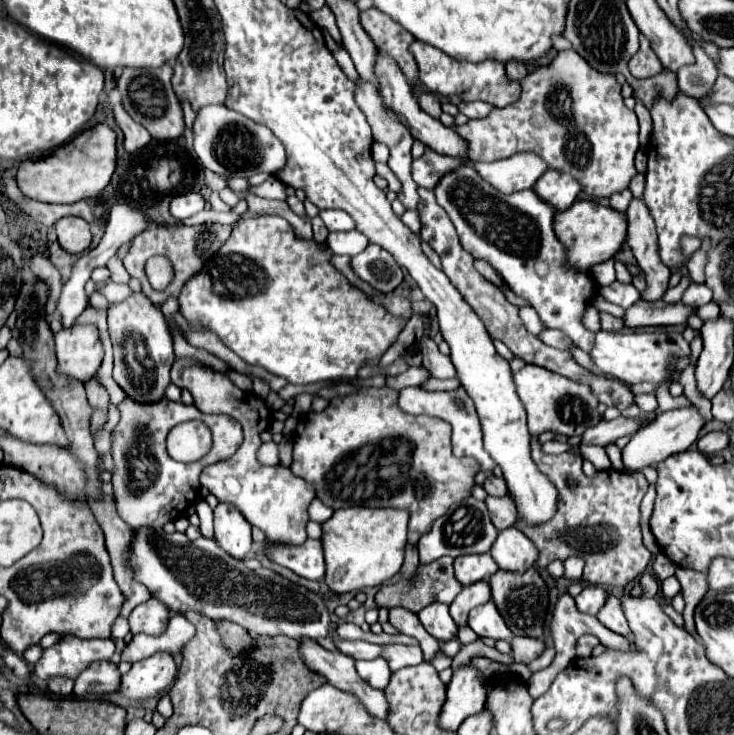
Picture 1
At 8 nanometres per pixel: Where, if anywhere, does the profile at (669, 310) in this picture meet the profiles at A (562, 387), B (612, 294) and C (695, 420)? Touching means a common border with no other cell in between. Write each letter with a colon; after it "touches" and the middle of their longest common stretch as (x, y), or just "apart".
A: apart
B: touches (633, 304)
C: apart

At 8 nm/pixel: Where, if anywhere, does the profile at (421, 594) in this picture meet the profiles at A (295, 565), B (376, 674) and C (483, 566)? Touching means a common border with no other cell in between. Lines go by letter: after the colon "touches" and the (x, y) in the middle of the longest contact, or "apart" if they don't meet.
A: apart
B: apart
C: touches (455, 574)

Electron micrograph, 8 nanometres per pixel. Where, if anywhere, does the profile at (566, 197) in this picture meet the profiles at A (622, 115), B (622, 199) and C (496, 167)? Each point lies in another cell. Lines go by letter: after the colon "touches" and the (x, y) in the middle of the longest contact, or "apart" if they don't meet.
A: touches (571, 175)
B: apart
C: touches (540, 177)

